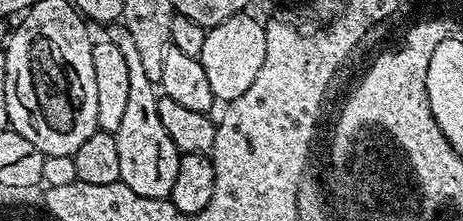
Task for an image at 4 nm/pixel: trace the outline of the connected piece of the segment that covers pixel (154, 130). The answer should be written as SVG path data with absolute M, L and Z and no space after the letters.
M112 20L107 24L109 25L104 28L104 35L121 48L126 67L129 68L126 103L122 106L122 118L114 126L118 138L119 183L130 186L134 194L167 197L170 186L174 182L178 150L170 142L166 130L162 130L162 122L156 113L157 89L142 71L142 61L136 49L135 40L132 39L131 33L127 32L126 26L119 20Z

